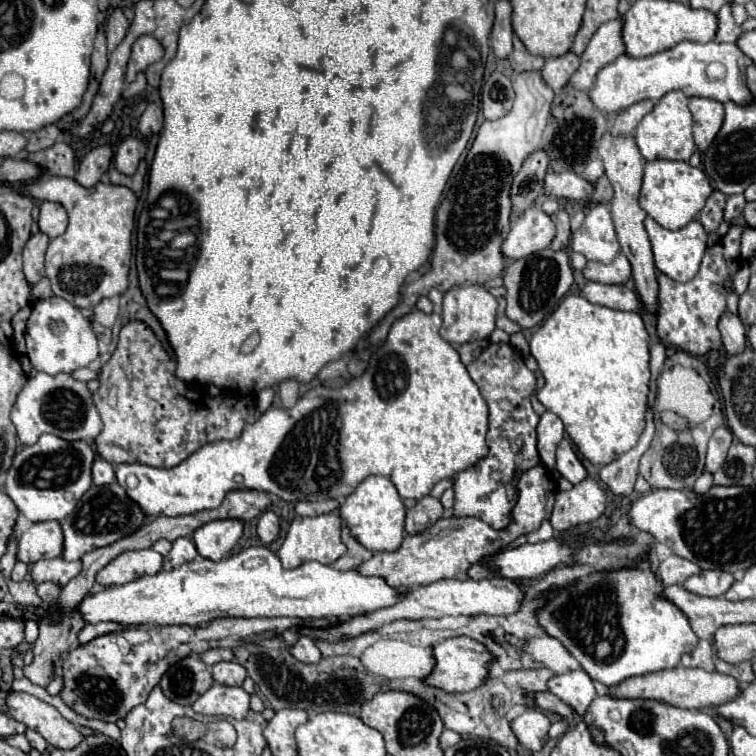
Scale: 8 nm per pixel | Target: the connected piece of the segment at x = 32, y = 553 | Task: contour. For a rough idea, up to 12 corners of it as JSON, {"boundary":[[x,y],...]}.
{"boundary":[[56,521],[34,523],[18,539],[18,561],[62,555]]}

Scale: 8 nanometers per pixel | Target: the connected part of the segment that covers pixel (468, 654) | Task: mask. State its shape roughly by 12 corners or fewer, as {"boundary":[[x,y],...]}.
{"boundary":[[470,637],[434,647],[432,687],[466,693],[486,679],[488,649]]}

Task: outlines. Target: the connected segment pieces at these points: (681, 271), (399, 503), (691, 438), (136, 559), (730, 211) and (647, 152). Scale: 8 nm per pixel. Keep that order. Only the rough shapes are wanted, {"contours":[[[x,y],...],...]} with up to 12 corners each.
{"contours":[[[644,221],[656,269],[690,281],[706,251],[698,221],[678,231]],[[366,477],[342,519],[370,551],[396,551],[406,507],[386,477]],[[722,409],[686,433],[658,423],[640,459],[652,489],[688,489],[704,471]],[[154,549],[124,551],[98,571],[104,587],[162,569]],[[730,195],[724,221],[740,217],[746,207],[744,195]],[[670,91],[634,129],[644,161],[696,151],[688,97]]]}

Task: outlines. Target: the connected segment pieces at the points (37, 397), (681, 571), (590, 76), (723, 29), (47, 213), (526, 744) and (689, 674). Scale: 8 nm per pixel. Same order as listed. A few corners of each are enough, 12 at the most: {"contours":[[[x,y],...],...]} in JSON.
{"contours":[[[38,373],[12,407],[24,445],[52,433],[94,441],[100,415],[86,383]],[[678,555],[666,557],[658,575],[666,585],[682,585],[702,569]],[[622,19],[600,25],[570,83],[588,91],[624,53]],[[726,3],[718,11],[716,41],[738,41],[746,31],[736,25]],[[42,201],[40,231],[50,239],[68,227],[66,209],[60,203]],[[514,705],[507,712],[510,727],[528,751],[548,741],[550,719]],[[664,669],[608,689],[682,709],[722,705],[738,681],[718,671]]]}

